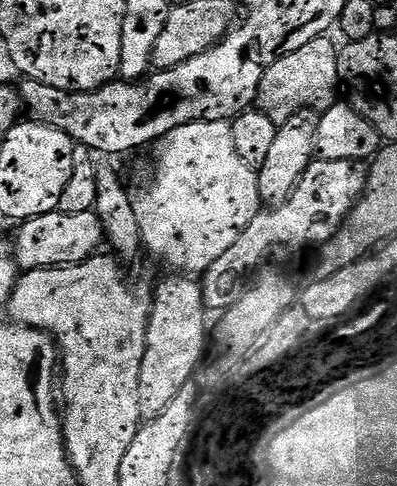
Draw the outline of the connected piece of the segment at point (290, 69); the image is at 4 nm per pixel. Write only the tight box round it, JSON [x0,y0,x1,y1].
[256,36,342,124]

